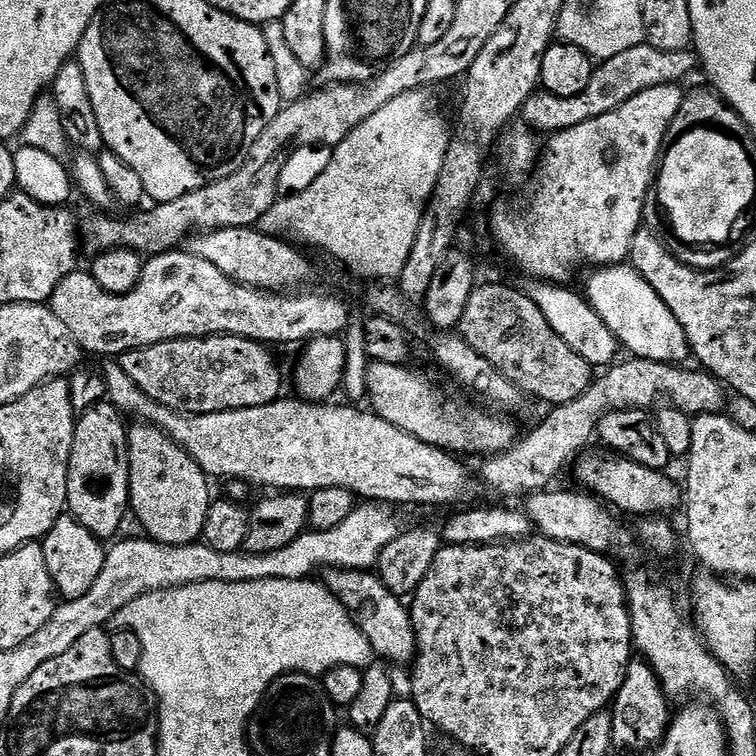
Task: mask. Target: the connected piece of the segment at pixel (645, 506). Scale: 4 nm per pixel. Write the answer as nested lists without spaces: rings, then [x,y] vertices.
[[[604,450],[599,451],[589,451],[575,461],[576,476],[585,484],[585,486],[583,485],[585,489],[588,489],[609,505],[614,504],[612,506],[621,513],[630,512],[634,516],[640,516],[639,518],[656,518],[661,514],[668,514],[664,512],[674,511],[679,504],[681,507],[681,485],[679,488],[667,476],[669,474],[667,471],[658,468],[647,468],[634,463],[632,460],[625,460],[623,456],[609,454]]]

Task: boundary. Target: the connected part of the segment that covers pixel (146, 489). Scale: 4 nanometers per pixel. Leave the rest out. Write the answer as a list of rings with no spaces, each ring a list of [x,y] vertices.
[[[147,422],[133,423],[128,429],[128,465],[130,512],[144,527],[143,535],[166,546],[197,543],[204,535],[206,514],[214,499],[208,489],[210,478],[202,466],[162,429]]]

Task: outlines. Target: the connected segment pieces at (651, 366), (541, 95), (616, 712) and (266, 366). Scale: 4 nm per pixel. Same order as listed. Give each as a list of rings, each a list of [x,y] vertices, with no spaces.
[[[635,358],[621,359],[607,369],[605,376],[597,375],[593,379],[592,385],[578,398],[574,398],[565,404],[557,404],[551,409],[552,412],[525,440],[519,439],[513,443],[512,447],[505,452],[499,452],[494,456],[487,457],[484,463],[484,484],[488,488],[493,488],[496,492],[501,492],[504,496],[521,496],[527,498],[533,492],[543,492],[549,487],[548,484],[564,467],[571,465],[589,447],[587,446],[596,436],[596,428],[606,418],[606,414],[611,412],[621,412],[622,410],[652,410],[661,402],[667,401],[673,408],[678,408],[693,418],[702,414],[721,414],[725,411],[724,403],[727,402],[730,392],[725,385],[720,383],[717,376],[711,372],[701,370],[693,366],[677,366],[675,364],[663,364],[653,360],[638,360]]]
[[[648,43],[639,44],[630,47],[625,53],[616,54],[614,58],[599,63],[593,69],[590,86],[586,86],[586,89],[574,98],[558,98],[557,95],[543,90],[533,92],[532,97],[524,103],[522,116],[523,119],[528,119],[527,127],[533,133],[565,132],[573,126],[589,121],[590,118],[598,118],[617,109],[623,102],[628,102],[644,90],[683,83],[683,79],[696,70],[697,66],[698,58],[691,49],[664,52]]]
[[[634,658],[628,664],[626,678],[612,699],[612,747],[624,752],[644,752],[655,749],[657,744],[664,743],[664,735],[668,733],[670,711],[669,697],[665,696],[658,674],[643,658]]]
[[[191,336],[185,340],[164,340],[154,346],[146,346],[138,350],[130,350],[119,357],[118,363],[122,370],[126,370],[126,375],[130,377],[130,382],[142,390],[154,402],[166,406],[170,410],[179,412],[189,412],[190,414],[214,414],[215,412],[225,412],[226,410],[242,410],[243,408],[253,408],[254,406],[266,406],[270,402],[281,399],[280,392],[280,368],[276,365],[276,360],[272,357],[273,349],[271,347],[259,344],[256,340],[247,340],[241,336]]]

